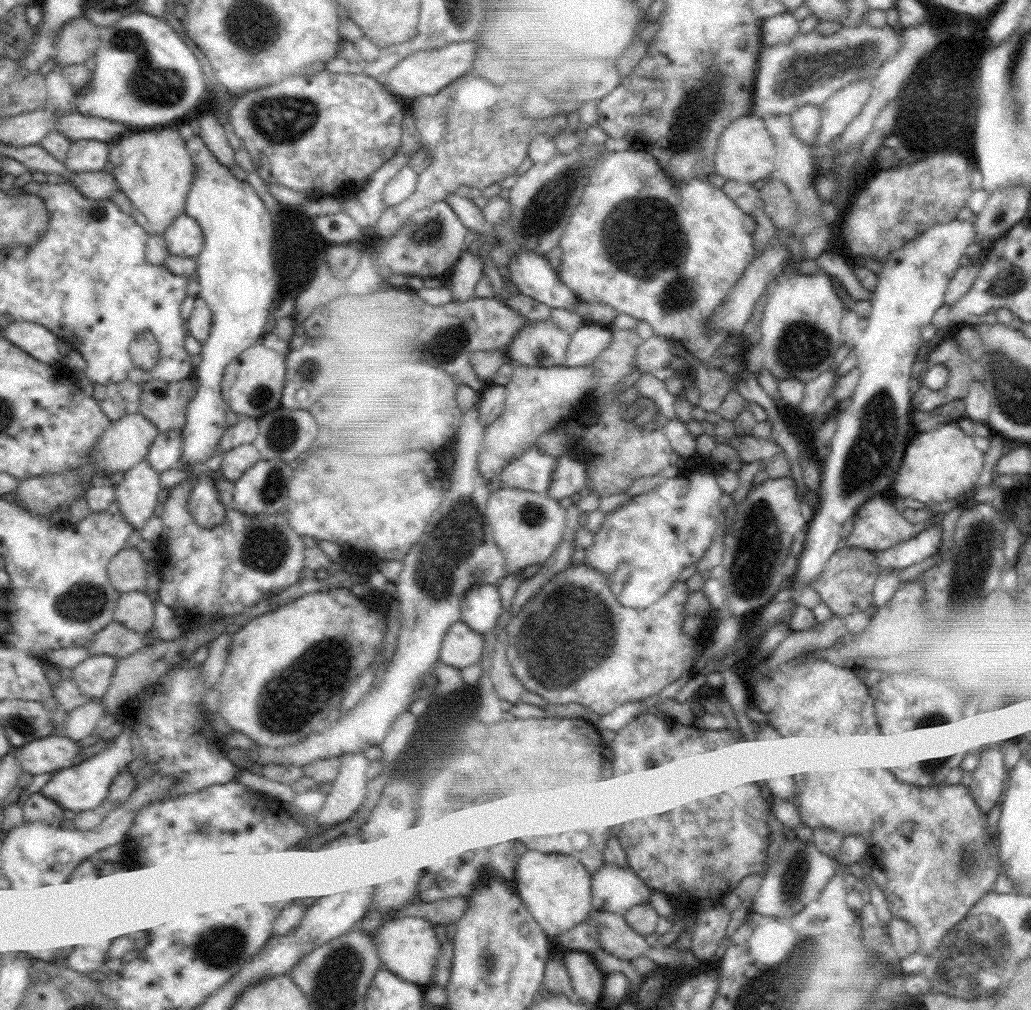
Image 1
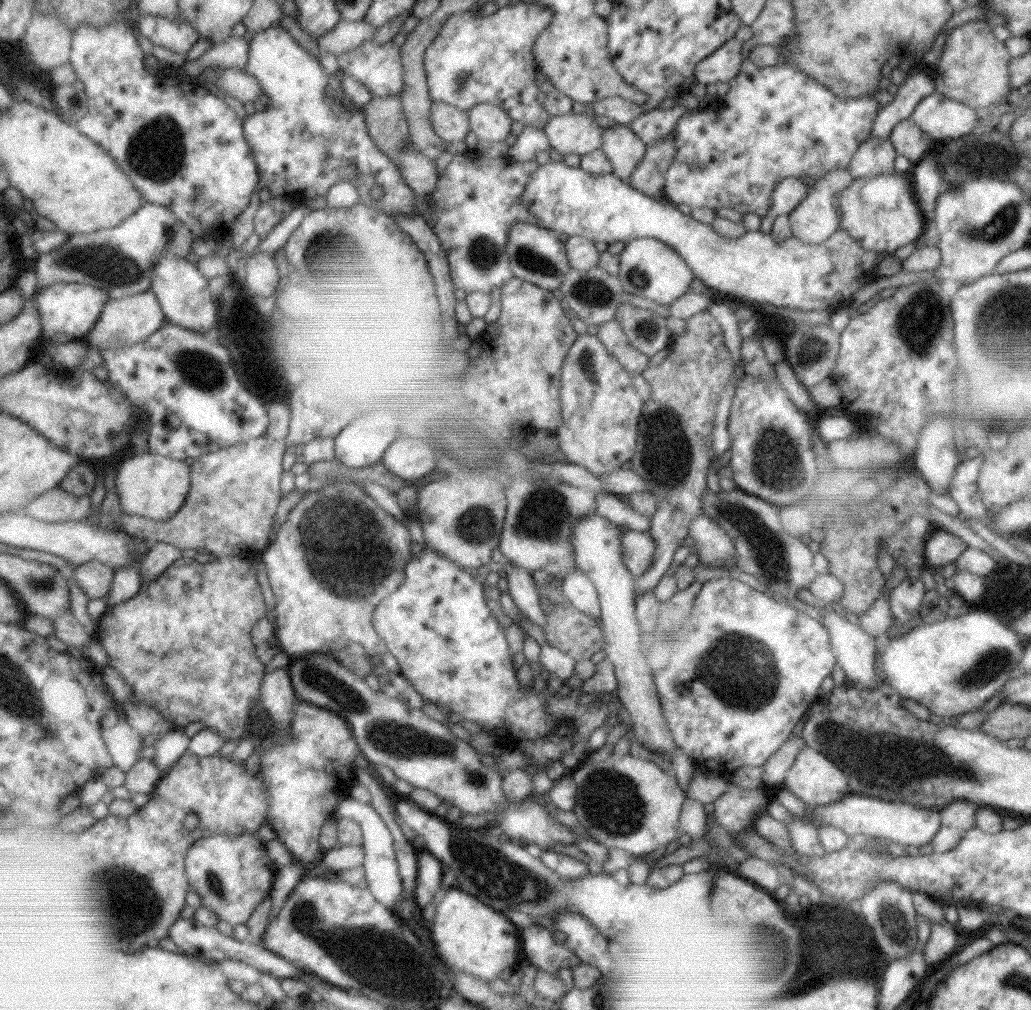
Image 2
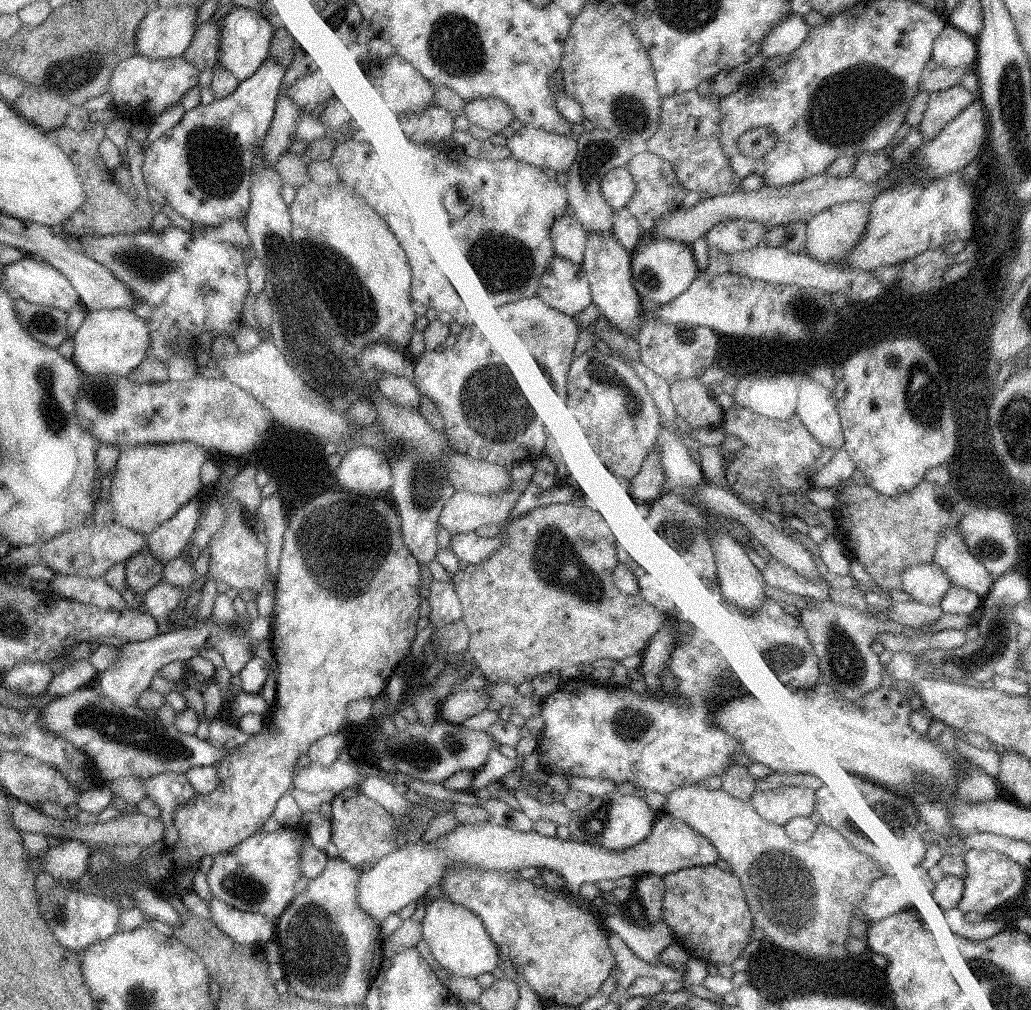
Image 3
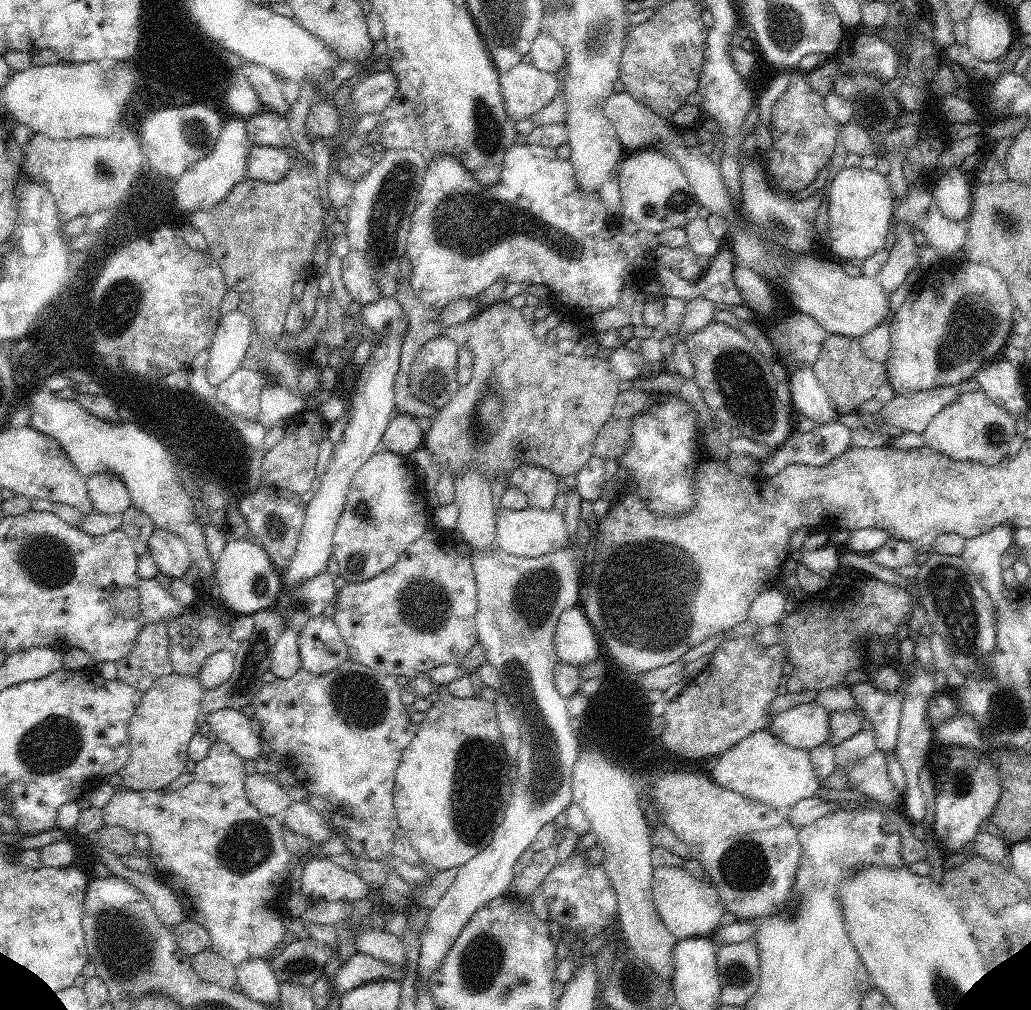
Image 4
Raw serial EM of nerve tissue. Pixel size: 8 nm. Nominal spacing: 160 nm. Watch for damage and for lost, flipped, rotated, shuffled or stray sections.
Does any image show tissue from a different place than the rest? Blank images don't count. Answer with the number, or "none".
none

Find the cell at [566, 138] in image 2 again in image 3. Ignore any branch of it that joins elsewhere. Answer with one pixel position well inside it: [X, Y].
[537, 148]

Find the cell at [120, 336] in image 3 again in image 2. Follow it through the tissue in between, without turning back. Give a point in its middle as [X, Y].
[123, 323]

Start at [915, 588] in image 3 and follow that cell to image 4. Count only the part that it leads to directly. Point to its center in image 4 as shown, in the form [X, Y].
[268, 163]

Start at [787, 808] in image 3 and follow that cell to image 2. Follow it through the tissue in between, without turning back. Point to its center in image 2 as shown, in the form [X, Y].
[815, 781]

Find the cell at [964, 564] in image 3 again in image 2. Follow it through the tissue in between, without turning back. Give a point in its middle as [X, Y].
[937, 458]

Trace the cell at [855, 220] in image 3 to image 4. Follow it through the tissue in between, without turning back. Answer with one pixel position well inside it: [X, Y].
[108, 494]

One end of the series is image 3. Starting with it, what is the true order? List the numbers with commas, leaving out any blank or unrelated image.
3, 4, 1, 2

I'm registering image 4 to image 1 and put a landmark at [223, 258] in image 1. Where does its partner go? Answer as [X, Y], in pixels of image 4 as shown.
[146, 493]

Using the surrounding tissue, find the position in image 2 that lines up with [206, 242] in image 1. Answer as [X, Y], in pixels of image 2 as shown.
[808, 243]

